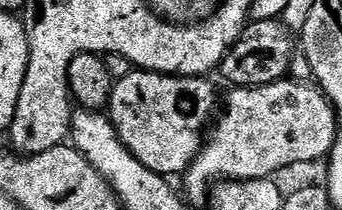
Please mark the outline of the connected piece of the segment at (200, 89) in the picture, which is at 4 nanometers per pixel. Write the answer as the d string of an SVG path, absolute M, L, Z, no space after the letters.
M135 69L115 82L108 114L120 141L140 165L167 177L181 176L189 169L202 149L204 132L215 114L214 87L210 81L206 77L161 75L159 71Z

